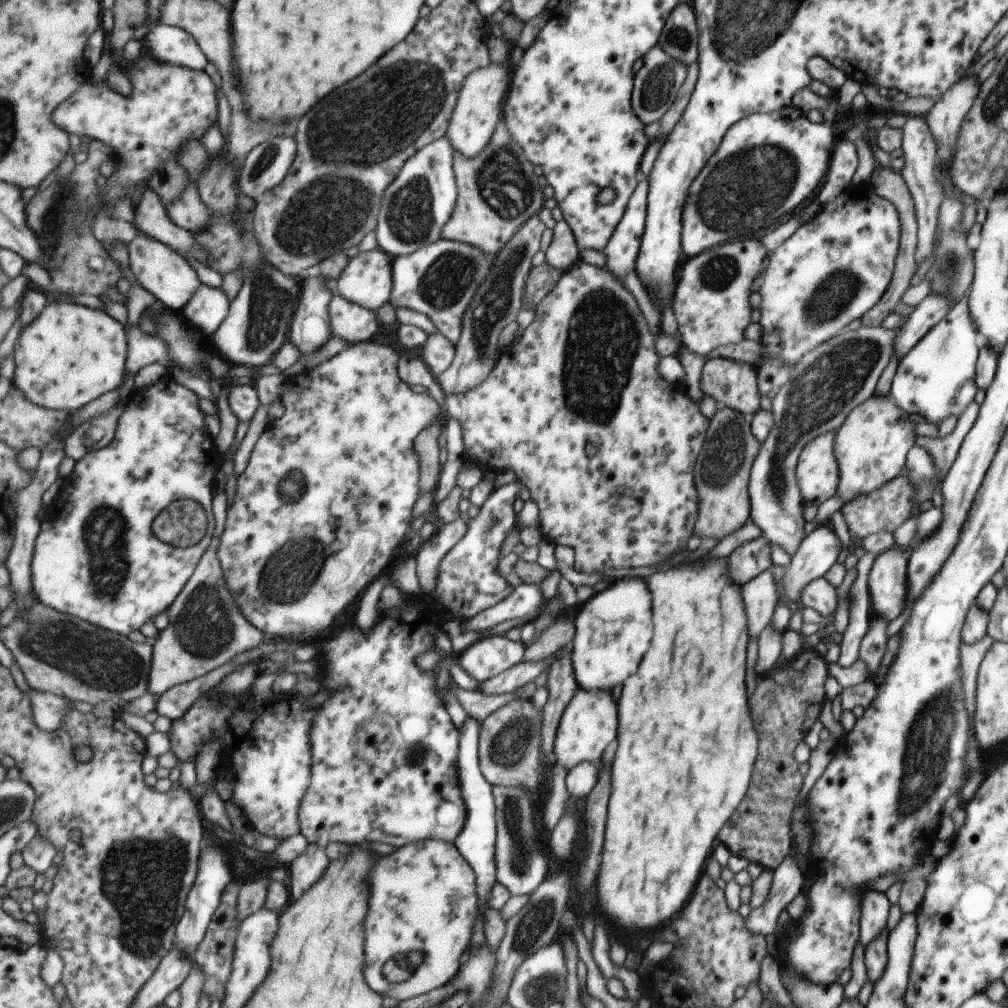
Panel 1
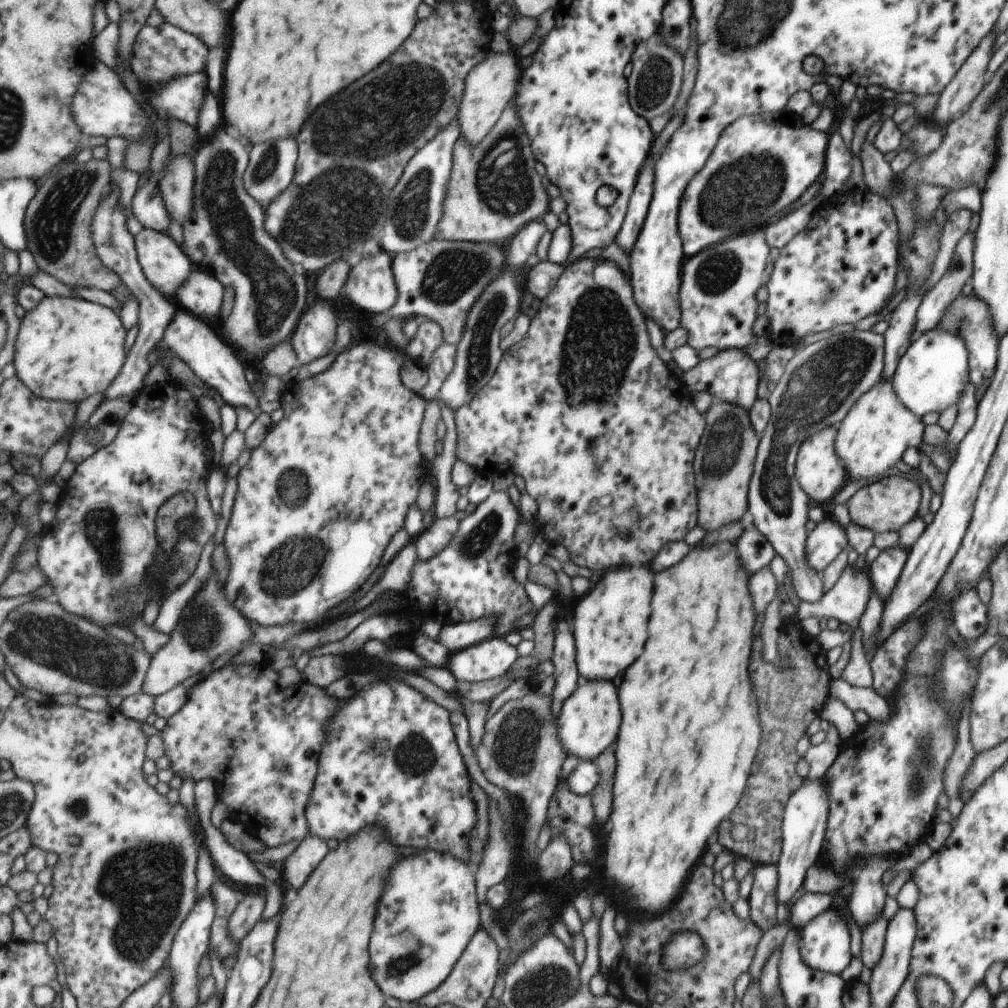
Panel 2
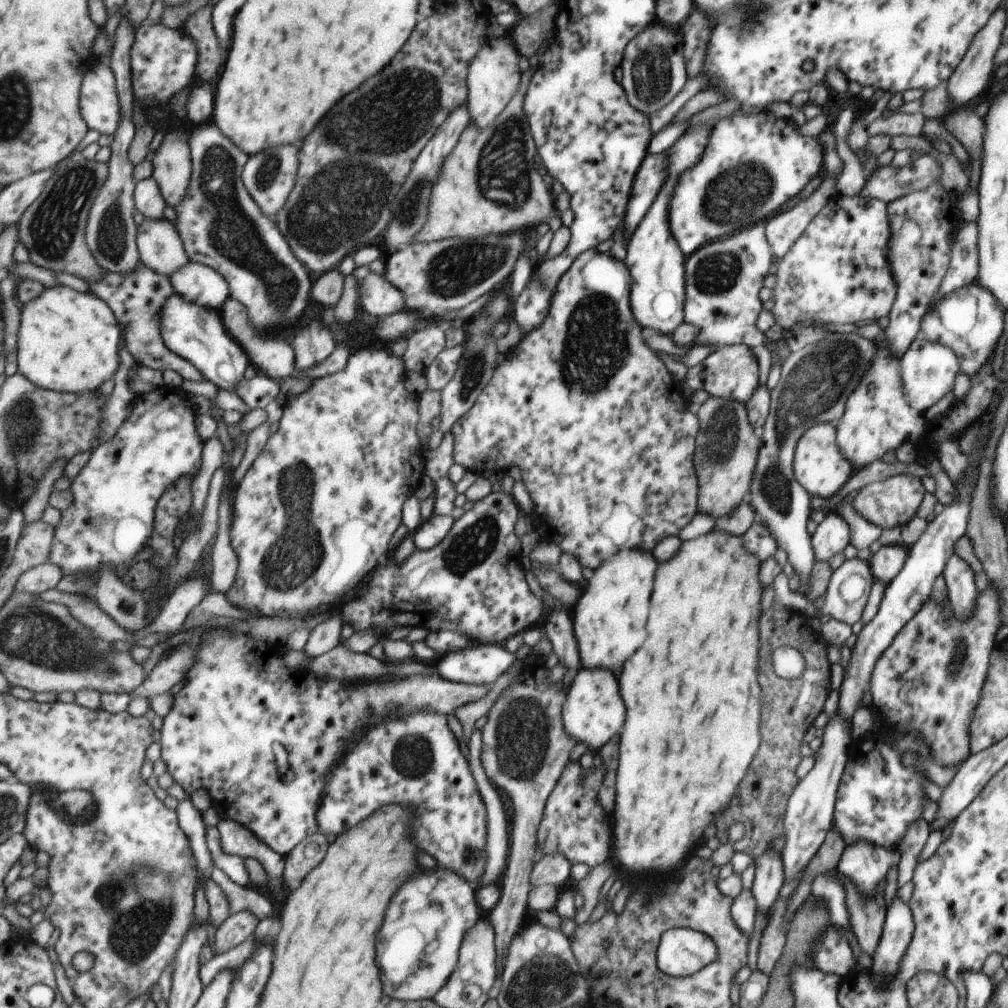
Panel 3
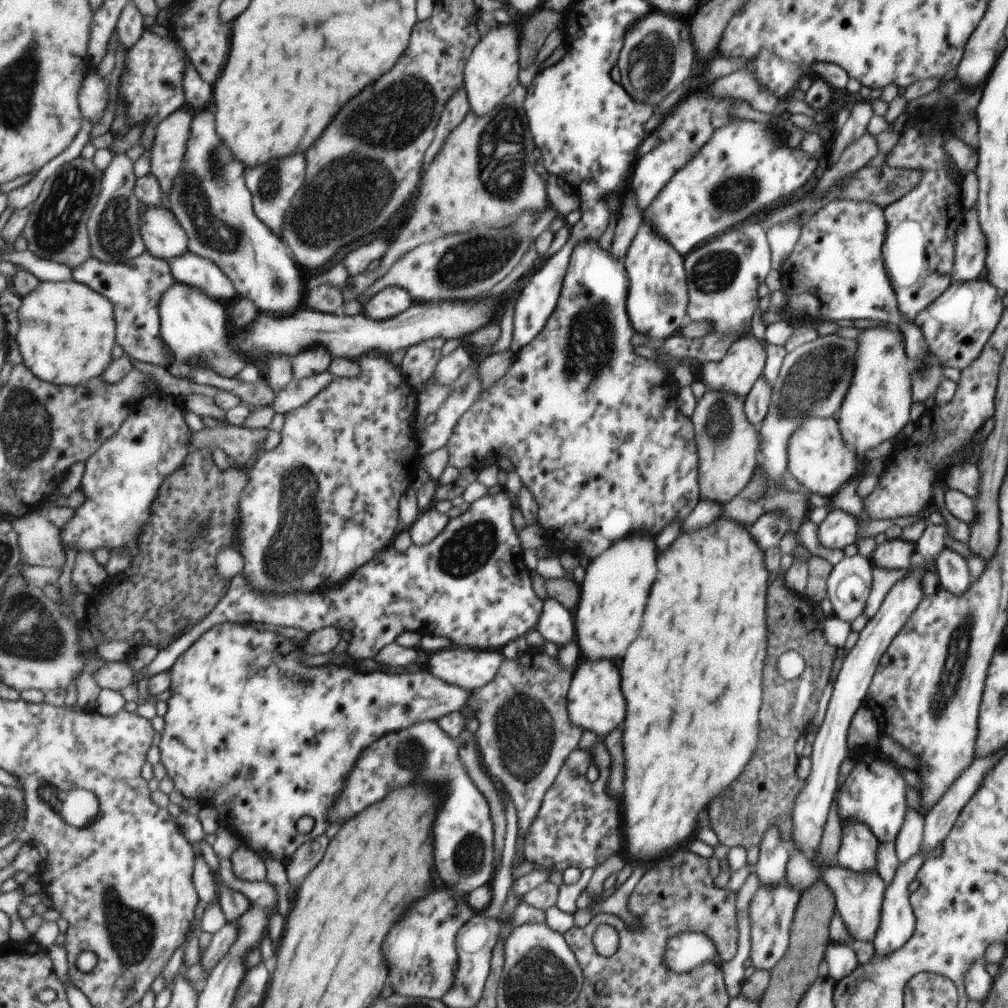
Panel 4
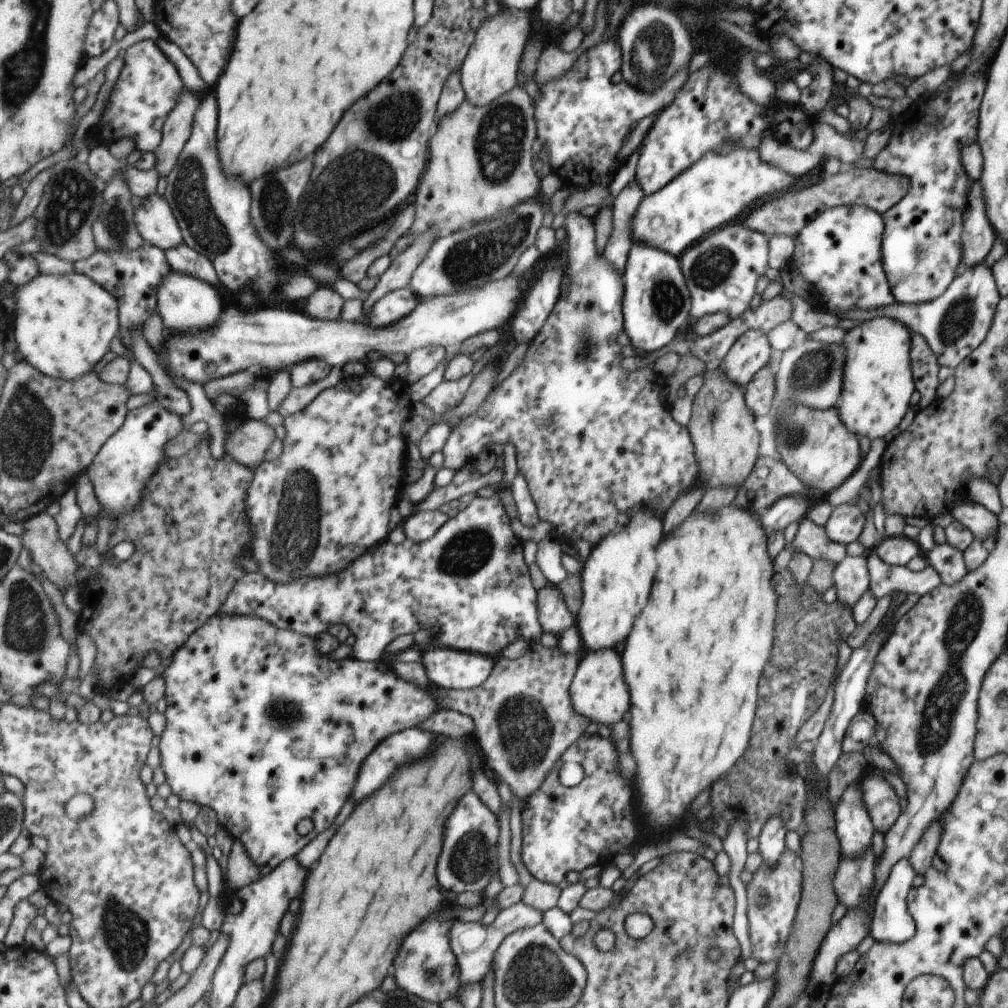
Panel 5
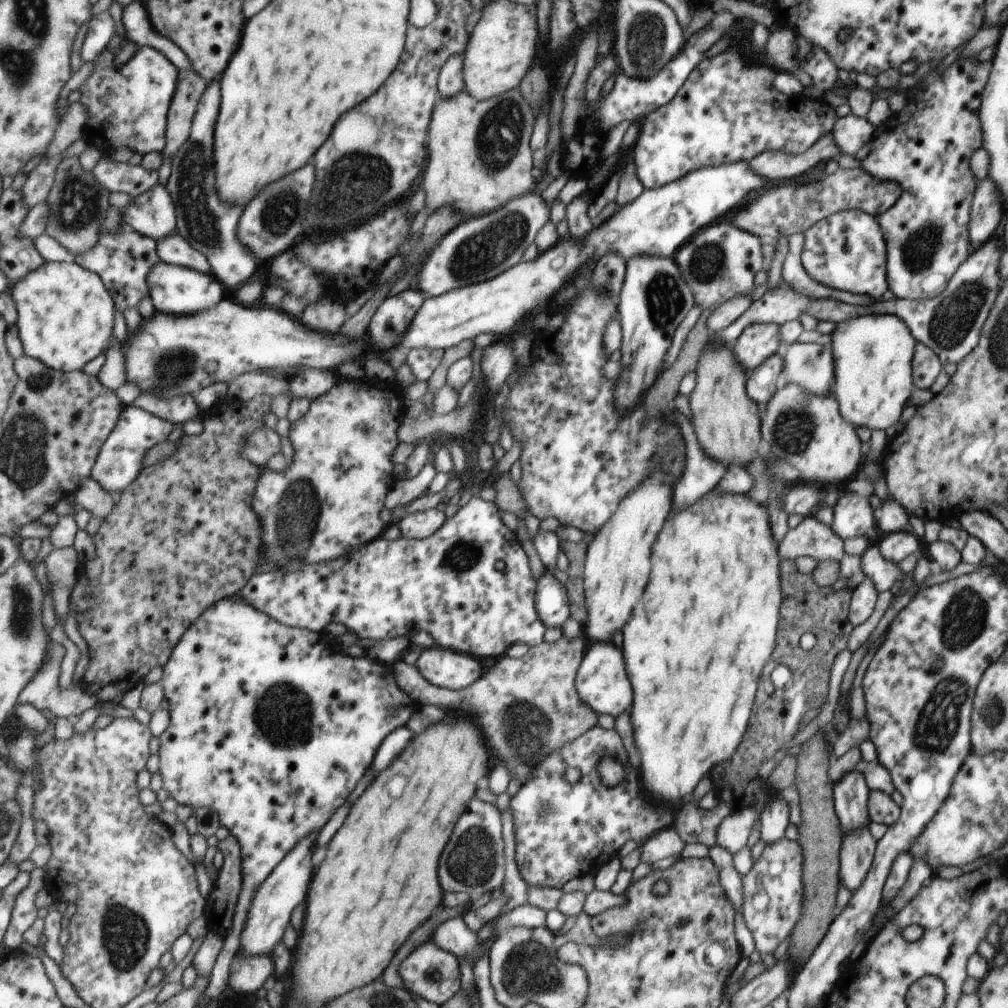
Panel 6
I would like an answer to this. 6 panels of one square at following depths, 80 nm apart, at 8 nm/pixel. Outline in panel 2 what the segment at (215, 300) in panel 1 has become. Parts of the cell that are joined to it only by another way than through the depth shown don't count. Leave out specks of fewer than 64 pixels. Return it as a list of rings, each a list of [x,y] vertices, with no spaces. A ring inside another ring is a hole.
[[[193,269],[183,288],[177,289],[175,299],[201,318],[213,320],[215,316],[221,318],[219,312],[224,303],[223,296],[225,285],[217,280],[216,275]]]

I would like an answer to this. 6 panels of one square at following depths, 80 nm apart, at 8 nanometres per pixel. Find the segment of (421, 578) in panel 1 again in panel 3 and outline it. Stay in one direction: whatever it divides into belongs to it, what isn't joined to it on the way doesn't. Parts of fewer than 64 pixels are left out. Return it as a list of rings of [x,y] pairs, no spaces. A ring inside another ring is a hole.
[[[431,515],[424,518],[419,526],[410,534],[417,550],[433,548],[452,527],[451,515]]]

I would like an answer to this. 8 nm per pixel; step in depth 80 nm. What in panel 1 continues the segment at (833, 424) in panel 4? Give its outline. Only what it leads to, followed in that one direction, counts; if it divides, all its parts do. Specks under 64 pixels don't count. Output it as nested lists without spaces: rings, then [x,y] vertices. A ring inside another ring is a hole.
[[[833,430],[811,439],[798,456],[794,476],[803,503],[818,507],[829,496],[836,494],[835,486],[840,476],[837,476],[837,463],[831,452],[831,442]]]

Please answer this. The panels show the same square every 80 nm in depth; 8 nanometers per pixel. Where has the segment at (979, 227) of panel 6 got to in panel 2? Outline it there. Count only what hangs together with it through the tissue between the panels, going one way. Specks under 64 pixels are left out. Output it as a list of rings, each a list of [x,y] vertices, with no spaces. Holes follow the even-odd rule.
[[[964,234],[955,244],[950,257],[950,262],[954,265],[949,265],[946,271],[939,278],[937,283],[931,287],[926,295],[922,298],[922,304],[917,310],[917,316],[915,317],[914,336],[915,338],[919,334],[930,331],[937,324],[937,321],[941,318],[943,312],[948,309],[948,306],[952,303],[952,300],[959,294],[965,283],[970,280],[972,275],[972,248],[974,247],[973,234]]]

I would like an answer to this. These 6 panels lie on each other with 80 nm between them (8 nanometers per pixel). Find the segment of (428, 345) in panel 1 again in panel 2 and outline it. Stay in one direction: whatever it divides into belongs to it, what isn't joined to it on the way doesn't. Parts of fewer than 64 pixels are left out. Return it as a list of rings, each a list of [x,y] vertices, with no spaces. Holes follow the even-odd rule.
[[[441,343],[431,355],[425,371],[428,376],[428,381],[423,388],[418,390],[419,396],[429,400],[438,394],[440,386],[443,384],[445,377],[453,368],[456,346],[449,343]]]

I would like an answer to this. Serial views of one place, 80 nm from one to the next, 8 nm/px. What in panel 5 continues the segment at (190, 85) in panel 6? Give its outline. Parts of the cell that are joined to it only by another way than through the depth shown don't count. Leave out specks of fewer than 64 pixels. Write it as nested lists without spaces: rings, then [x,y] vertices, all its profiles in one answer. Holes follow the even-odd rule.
[[[186,87],[177,108],[171,112],[163,126],[163,140],[155,150],[155,156],[157,156],[155,170],[164,178],[173,172],[185,144],[189,142],[199,104],[201,104],[201,96],[187,90]]]

